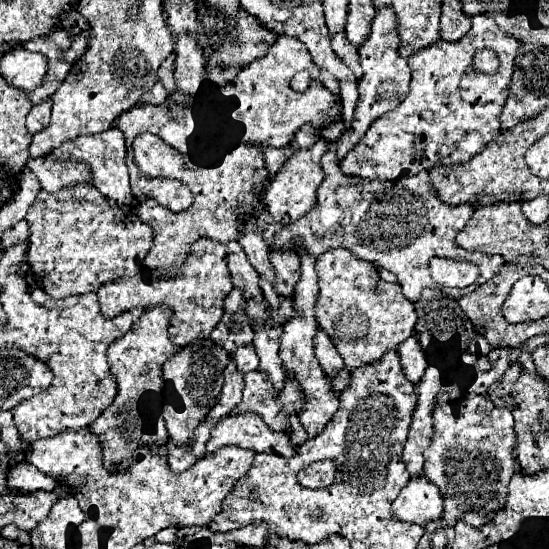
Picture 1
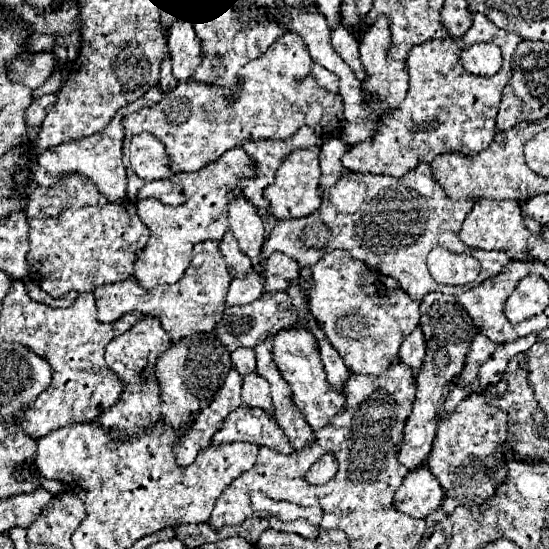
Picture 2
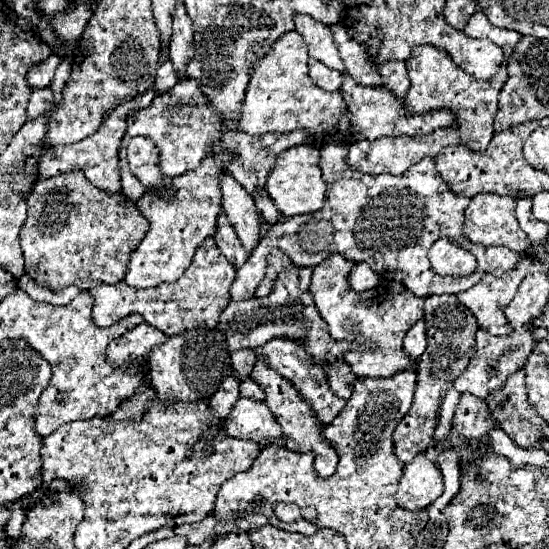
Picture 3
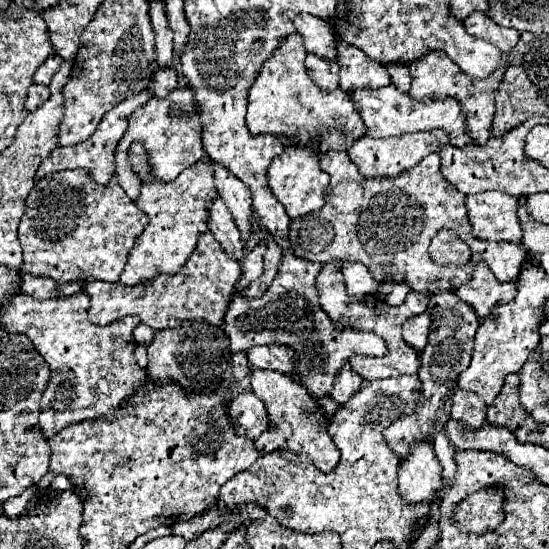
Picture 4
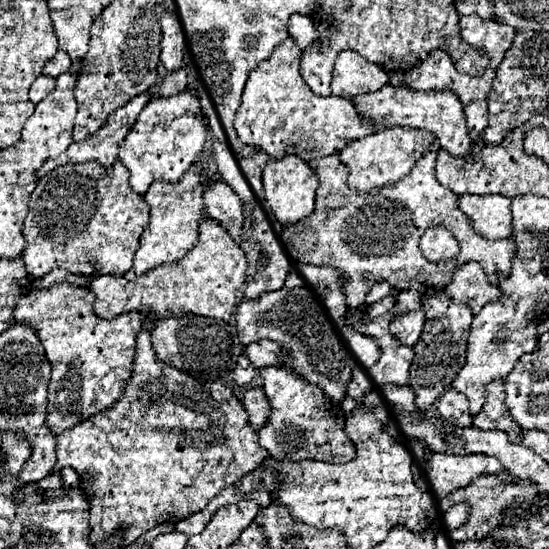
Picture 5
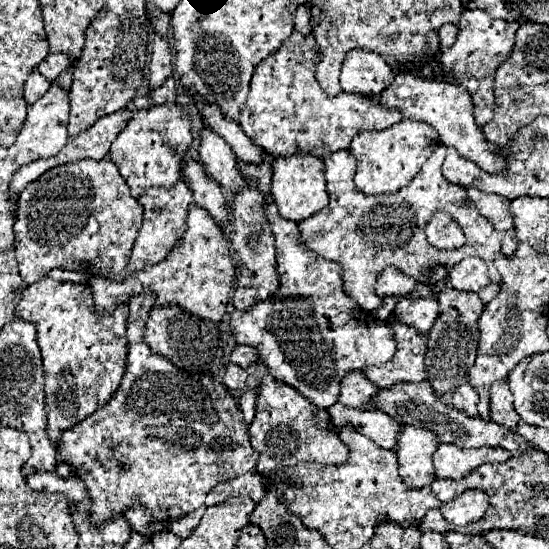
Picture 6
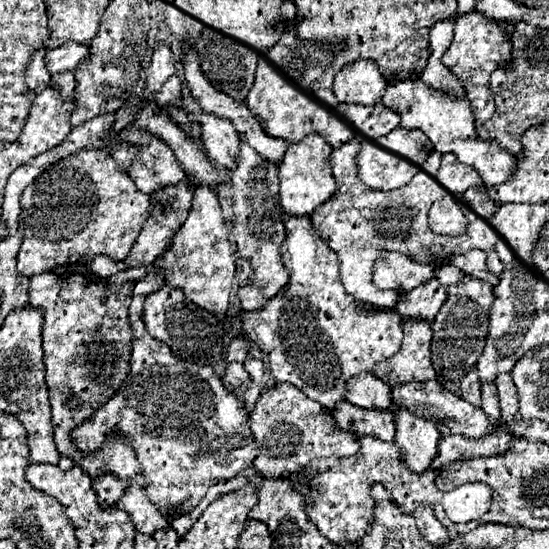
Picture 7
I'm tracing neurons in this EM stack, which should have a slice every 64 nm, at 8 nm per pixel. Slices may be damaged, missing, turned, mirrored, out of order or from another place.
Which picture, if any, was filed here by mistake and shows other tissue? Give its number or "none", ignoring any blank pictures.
none

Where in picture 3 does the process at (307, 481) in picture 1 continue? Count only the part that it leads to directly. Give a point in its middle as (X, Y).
(302, 432)

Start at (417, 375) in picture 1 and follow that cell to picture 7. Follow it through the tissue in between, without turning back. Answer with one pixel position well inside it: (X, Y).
(425, 302)

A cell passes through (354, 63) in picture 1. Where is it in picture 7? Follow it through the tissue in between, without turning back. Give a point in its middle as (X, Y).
(358, 83)

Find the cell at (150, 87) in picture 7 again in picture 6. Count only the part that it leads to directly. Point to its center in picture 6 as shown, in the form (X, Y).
(160, 70)

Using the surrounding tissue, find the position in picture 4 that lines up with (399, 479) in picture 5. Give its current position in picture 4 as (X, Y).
(386, 485)

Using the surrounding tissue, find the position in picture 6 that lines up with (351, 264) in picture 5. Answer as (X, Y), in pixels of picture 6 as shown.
(363, 259)

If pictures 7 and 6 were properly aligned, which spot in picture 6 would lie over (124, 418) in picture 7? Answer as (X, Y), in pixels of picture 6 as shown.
(122, 421)

